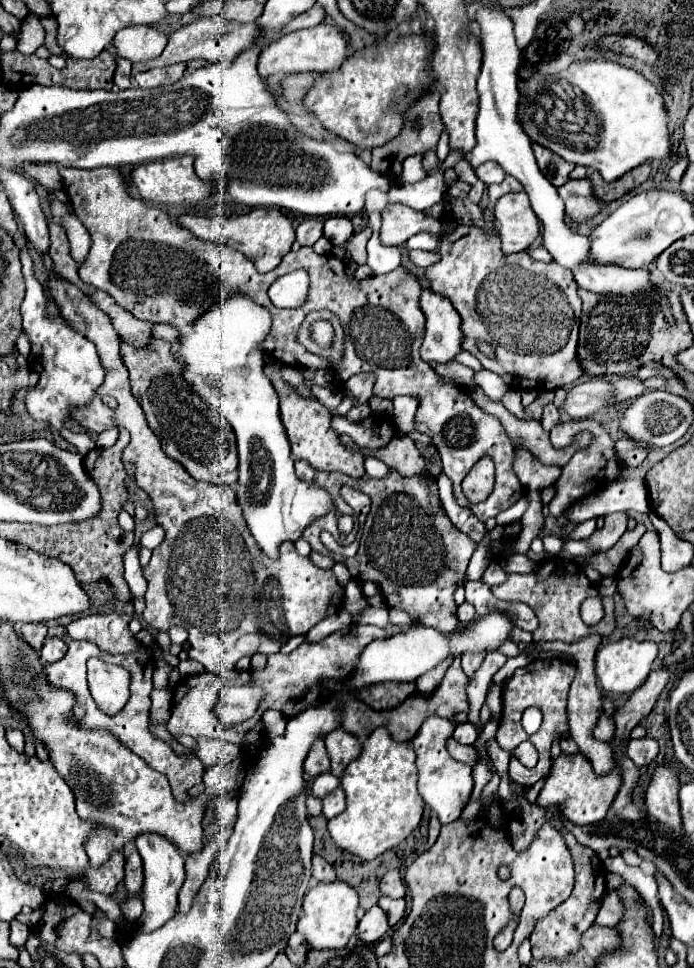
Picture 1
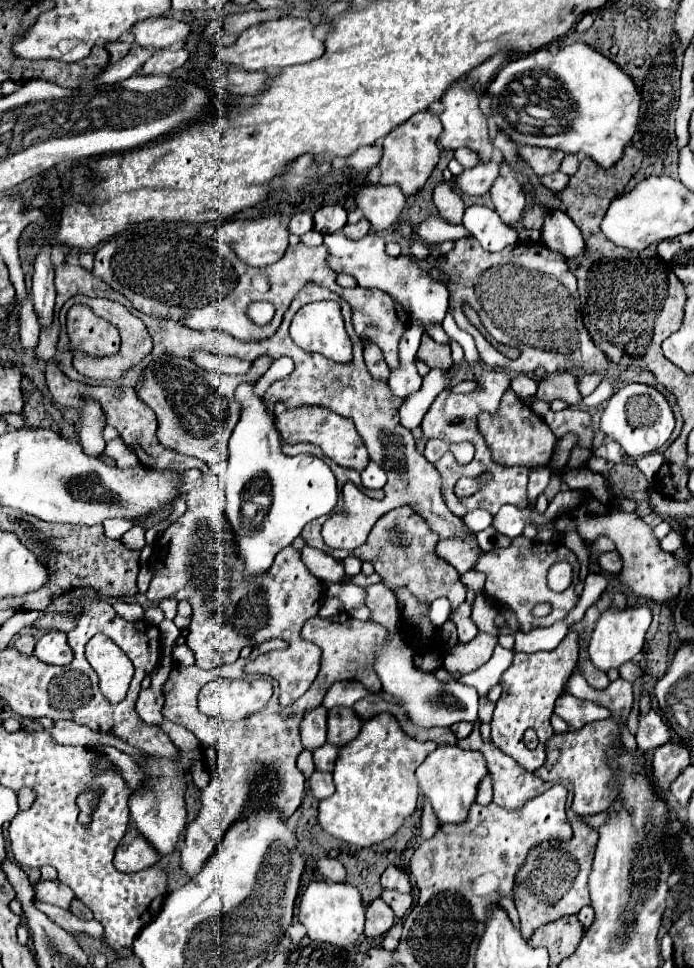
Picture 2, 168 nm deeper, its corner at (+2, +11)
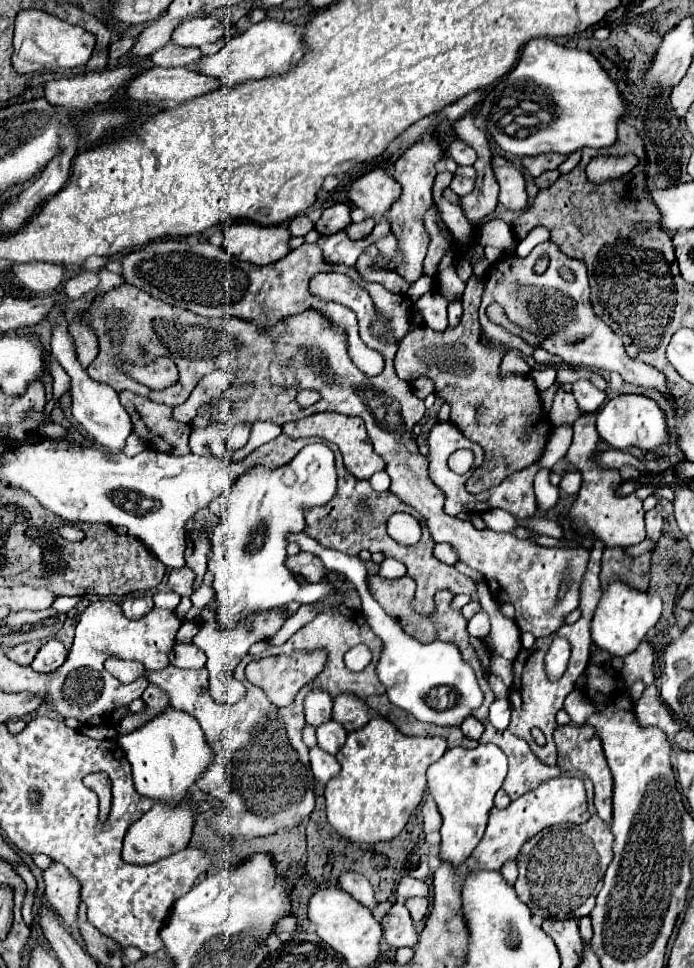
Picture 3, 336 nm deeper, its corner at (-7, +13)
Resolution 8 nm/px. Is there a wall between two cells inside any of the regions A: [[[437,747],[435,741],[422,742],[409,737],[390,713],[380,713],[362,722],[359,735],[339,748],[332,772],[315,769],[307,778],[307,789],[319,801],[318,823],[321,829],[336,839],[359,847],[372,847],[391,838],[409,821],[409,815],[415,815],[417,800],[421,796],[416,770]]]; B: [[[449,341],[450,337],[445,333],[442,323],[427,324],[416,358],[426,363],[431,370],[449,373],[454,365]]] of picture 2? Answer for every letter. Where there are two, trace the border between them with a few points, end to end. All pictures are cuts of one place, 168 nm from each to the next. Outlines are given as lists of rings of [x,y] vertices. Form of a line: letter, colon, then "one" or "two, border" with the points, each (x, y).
A: two, border (332, 772), (334, 790), (319, 802)
B: two, border (425, 330), (437, 342), (448, 344)

